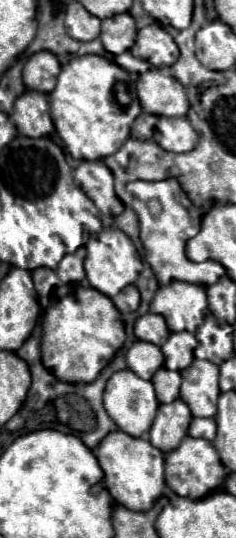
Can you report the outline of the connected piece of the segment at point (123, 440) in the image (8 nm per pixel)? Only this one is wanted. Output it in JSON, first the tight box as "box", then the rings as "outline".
{"box":[94,430,164,512],"outline":[[[114,430],[98,448],[94,448],[100,468],[104,470],[102,486],[112,494],[112,498],[136,512],[146,512],[162,496],[164,490],[164,454],[156,450],[148,440],[134,438],[126,432]]]}

